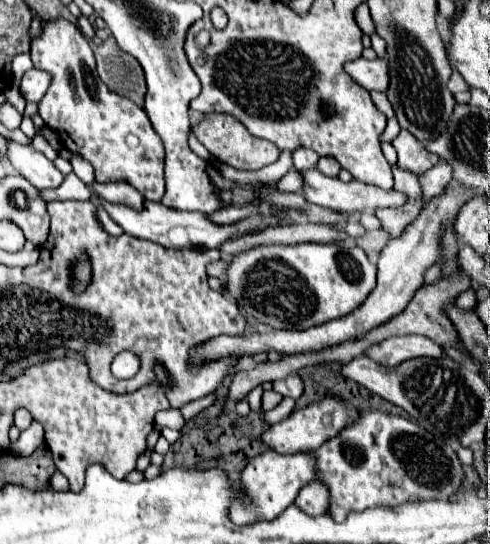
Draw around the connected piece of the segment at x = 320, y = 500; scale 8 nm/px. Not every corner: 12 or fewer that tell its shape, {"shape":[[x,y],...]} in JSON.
{"shape":[[322,481],[304,485],[296,505],[310,515],[326,513],[330,489]]}

